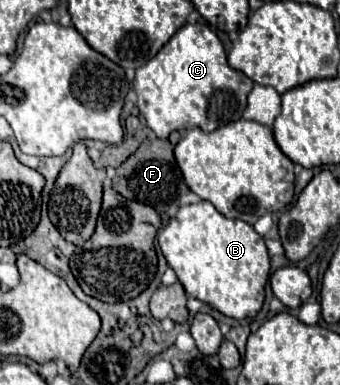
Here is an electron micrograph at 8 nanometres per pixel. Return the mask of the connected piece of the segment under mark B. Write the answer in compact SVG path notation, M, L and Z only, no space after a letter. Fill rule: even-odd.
M209 201L185 205L159 231L159 247L177 273L189 297L195 297L227 317L253 319L265 297L269 277L269 253L261 235L241 219L227 219Z

